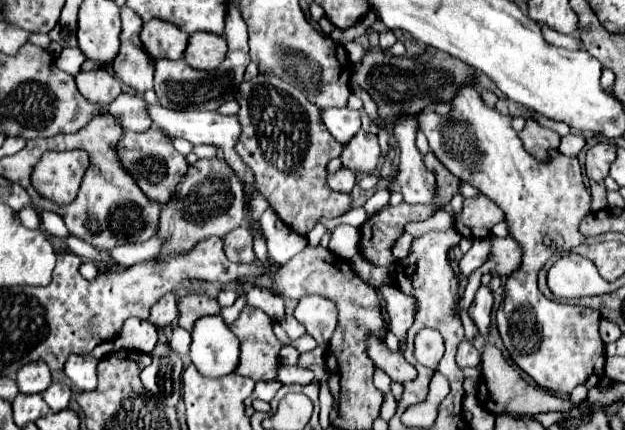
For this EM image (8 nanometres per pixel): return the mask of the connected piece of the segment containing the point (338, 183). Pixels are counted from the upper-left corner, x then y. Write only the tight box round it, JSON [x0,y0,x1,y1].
[328,167,356,193]

